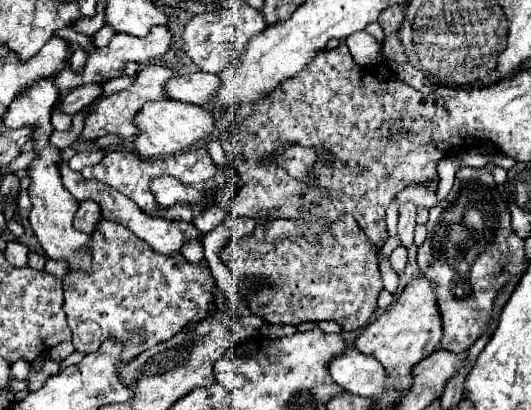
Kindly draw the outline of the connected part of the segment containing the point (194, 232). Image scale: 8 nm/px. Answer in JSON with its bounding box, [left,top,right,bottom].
[59,162,203,254]

